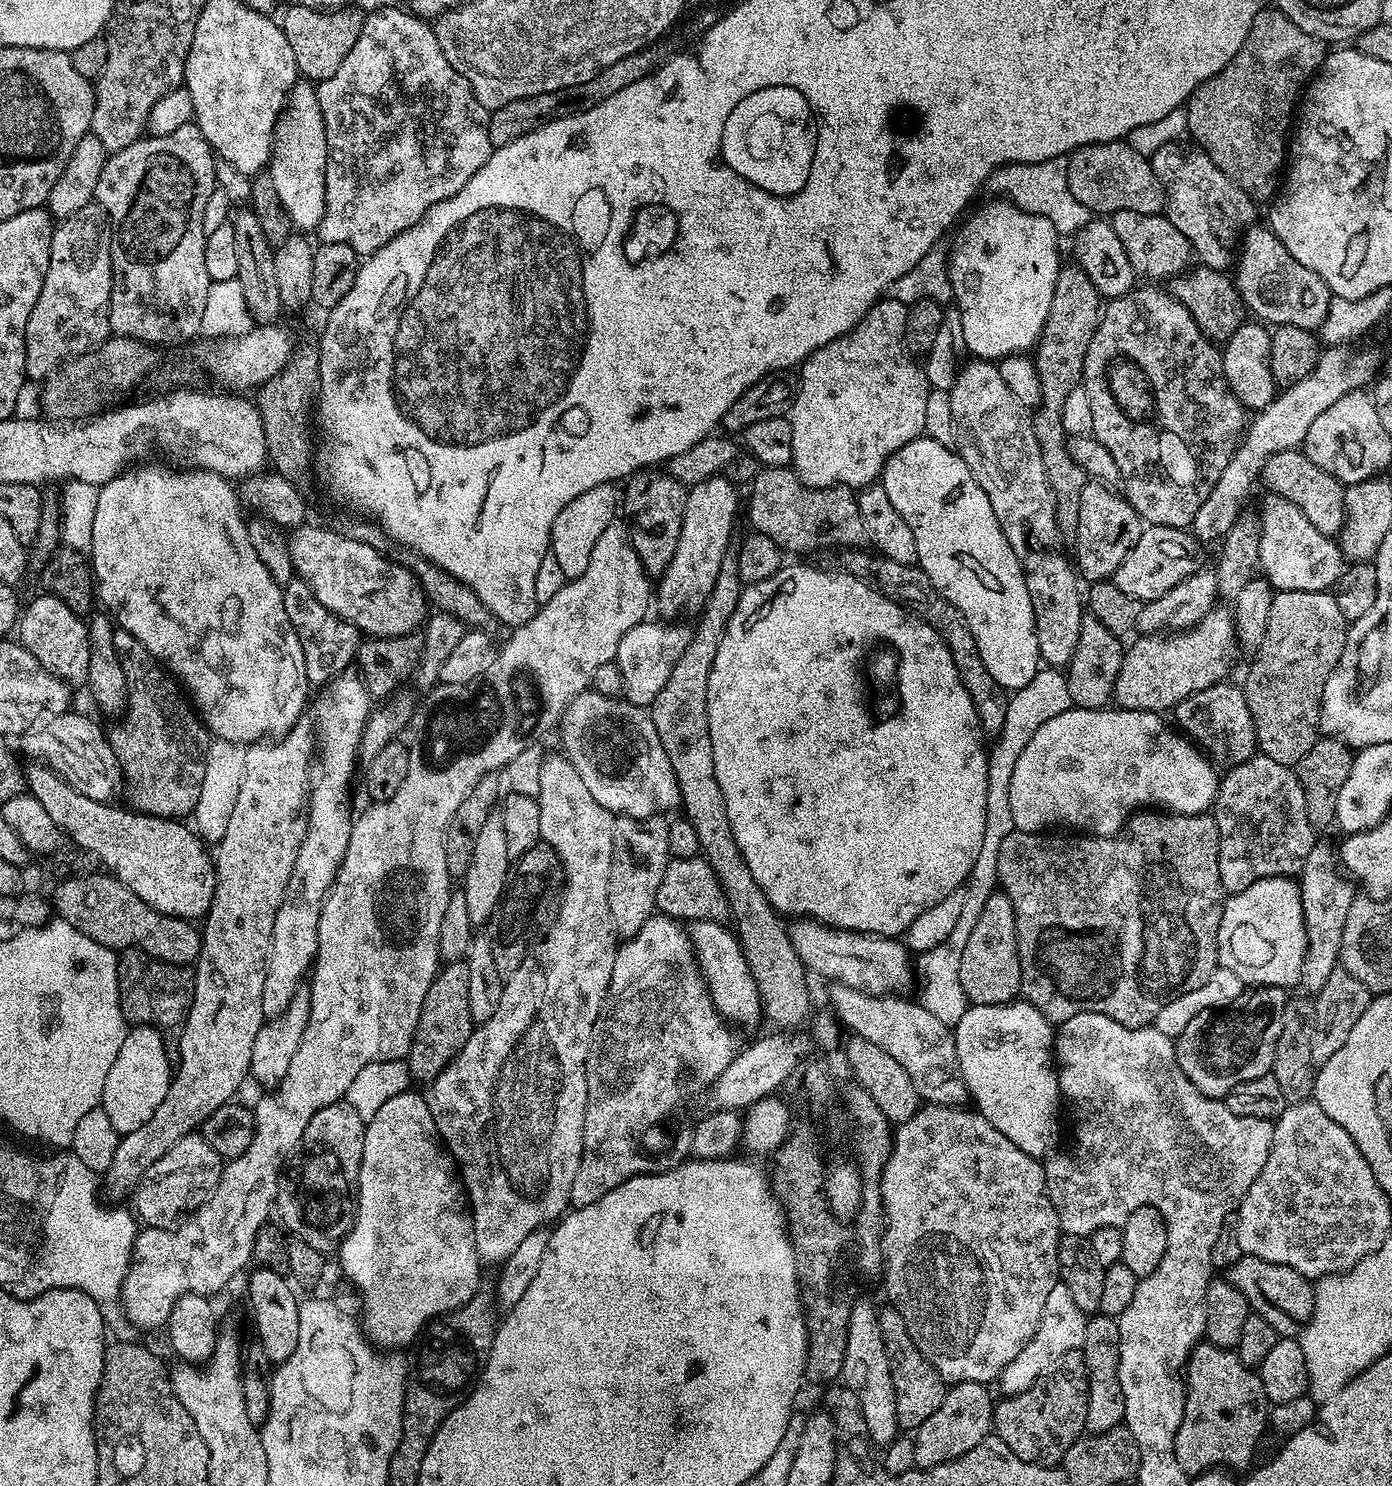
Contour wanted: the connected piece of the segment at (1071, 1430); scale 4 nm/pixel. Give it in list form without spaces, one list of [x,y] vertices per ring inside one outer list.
[[[1079,1351],[1066,1354],[1060,1363],[1047,1372],[1030,1390],[1017,1396],[1004,1396],[995,1405],[992,1413],[994,1434],[1018,1458],[1031,1464],[1056,1466],[1063,1461],[1066,1450],[1085,1435],[1086,1398],[1088,1397],[1088,1375],[1084,1357]]]

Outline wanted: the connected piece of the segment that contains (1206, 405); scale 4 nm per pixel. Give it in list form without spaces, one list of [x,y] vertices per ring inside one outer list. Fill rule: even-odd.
[[[1092,218],[1088,224],[1076,231],[1074,241],[1076,241],[1075,263],[1079,264],[1086,274],[1086,278],[1090,278],[1090,282],[1094,282],[1101,297],[1120,296],[1117,300],[1112,300],[1109,304],[1107,301],[1103,305],[1100,323],[1096,325],[1096,333],[1090,338],[1088,347],[1082,352],[1082,356],[1084,356],[1084,364],[1082,360],[1082,376],[1084,372],[1082,386],[1086,390],[1086,398],[1090,398],[1090,410],[1094,417],[1092,435],[1098,442],[1102,442],[1102,446],[1106,446],[1106,450],[1110,450],[1114,462],[1118,462],[1123,495],[1145,525],[1157,524],[1158,526],[1187,529],[1195,518],[1195,514],[1198,513],[1198,508],[1206,502],[1207,496],[1214,490],[1215,483],[1222,475],[1222,470],[1225,470],[1226,464],[1230,462],[1231,456],[1242,440],[1246,429],[1246,417],[1244,418],[1246,409],[1226,382],[1223,355],[1219,351],[1211,352],[1211,348],[1214,348],[1214,341],[1200,329],[1198,322],[1194,322],[1194,314],[1190,314],[1190,310],[1186,310],[1186,306],[1182,306],[1182,302],[1178,302],[1171,291],[1163,292],[1160,289],[1163,287],[1160,286],[1144,286],[1148,288],[1136,288],[1133,292],[1128,292],[1132,288],[1132,283],[1137,283],[1138,277],[1130,266],[1130,258],[1126,258],[1126,250],[1122,247],[1118,234],[1114,234],[1112,225],[1107,219]],[[1172,412],[1176,414],[1174,428],[1170,428],[1170,414]]]

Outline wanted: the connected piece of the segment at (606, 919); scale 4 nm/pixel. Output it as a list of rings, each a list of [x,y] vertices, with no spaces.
[[[564,754],[545,755],[542,762],[540,777],[539,804],[541,812],[540,840],[549,844],[564,863],[564,886],[558,900],[556,921],[549,923],[548,937],[535,945],[534,951],[527,956],[514,970],[514,974],[504,981],[502,1002],[498,1002],[498,1010],[484,1024],[477,1024],[472,1029],[466,1046],[451,1062],[438,1073],[427,1085],[428,1092],[423,1093],[424,1101],[428,1103],[430,1114],[434,1118],[436,1133],[457,1165],[458,1175],[464,1185],[468,1197],[468,1207],[472,1214],[472,1228],[476,1253],[480,1255],[485,1265],[503,1264],[514,1250],[518,1250],[526,1239],[526,1234],[541,1231],[545,1226],[559,1221],[570,1208],[570,1186],[574,1186],[574,1174],[578,1174],[578,1166],[582,1162],[582,1146],[584,1145],[584,1127],[586,1126],[586,1102],[588,1101],[588,1079],[586,1078],[586,1062],[592,1049],[592,1035],[598,1014],[604,1005],[606,990],[610,986],[610,974],[614,974],[614,958],[618,947],[618,937],[612,930],[610,918],[610,862],[614,846],[614,816],[594,800],[593,795],[586,790],[585,783],[578,778],[578,772]]]

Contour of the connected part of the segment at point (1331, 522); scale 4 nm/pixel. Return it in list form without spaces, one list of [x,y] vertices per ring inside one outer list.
[[[1288,451],[1274,454],[1265,462],[1262,473],[1262,484],[1269,488],[1273,497],[1290,502],[1298,506],[1310,518],[1310,522],[1322,534],[1333,538],[1339,537],[1340,530],[1346,519],[1344,514],[1344,489],[1334,474],[1326,474],[1322,466],[1314,466],[1310,458],[1302,451]]]

